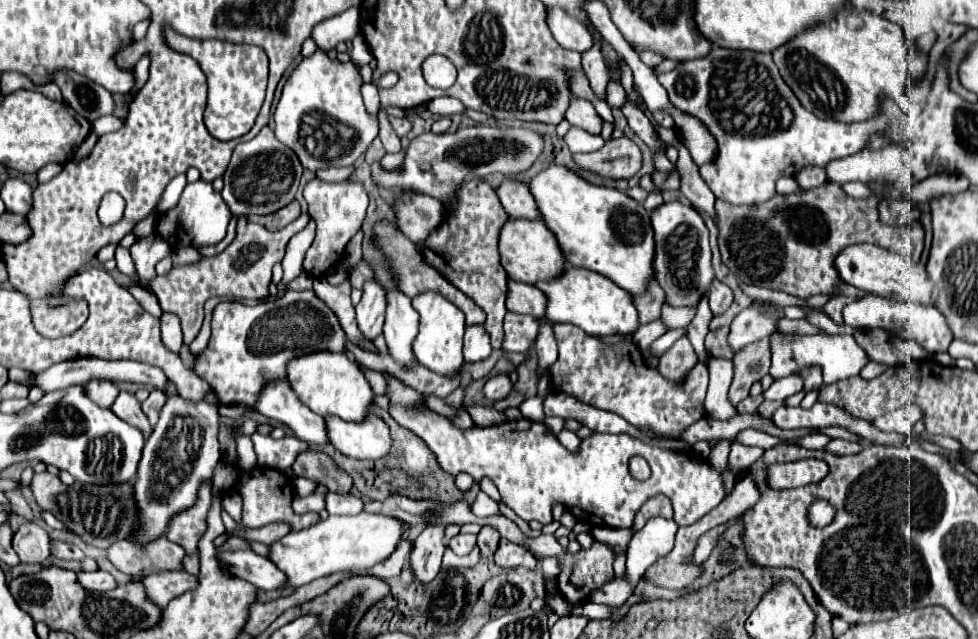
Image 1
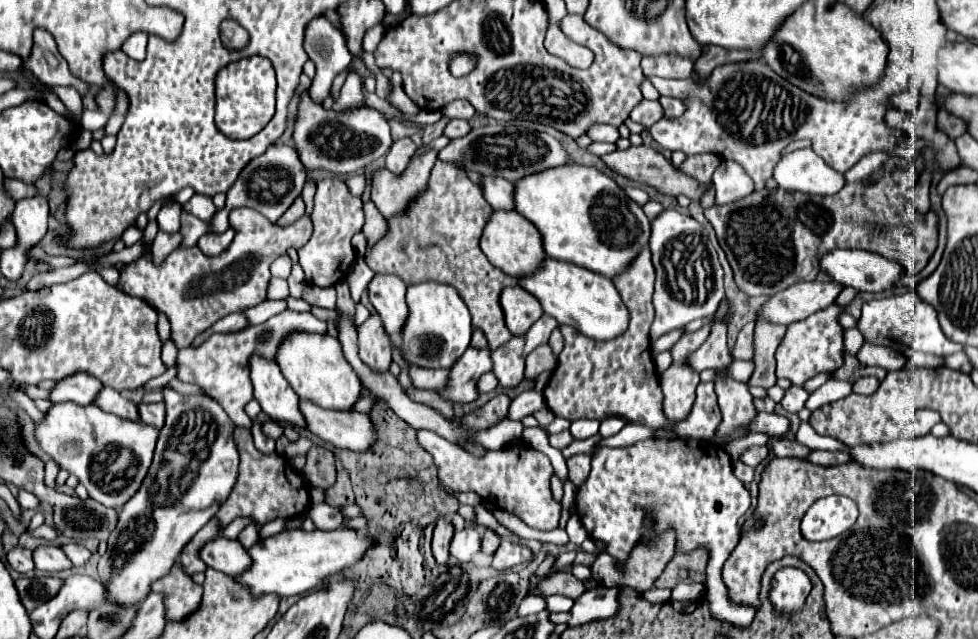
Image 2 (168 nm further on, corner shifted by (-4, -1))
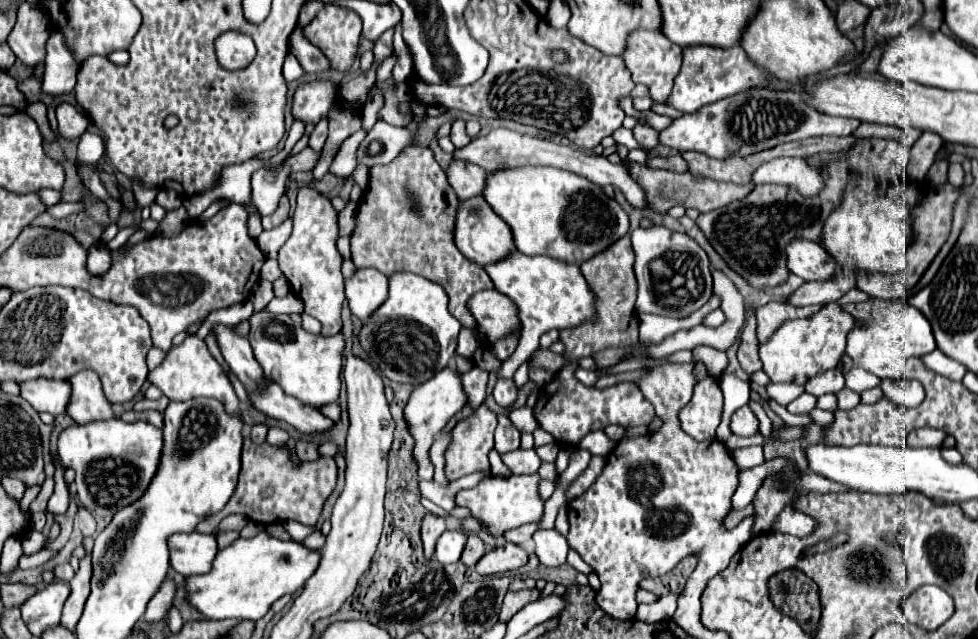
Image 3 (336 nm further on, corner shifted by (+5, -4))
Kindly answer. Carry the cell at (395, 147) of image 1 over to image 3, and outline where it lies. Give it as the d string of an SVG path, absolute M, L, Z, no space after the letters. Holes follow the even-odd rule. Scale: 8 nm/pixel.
M422 146L406 148L392 164L370 168L368 188L358 200L350 250L356 268L376 268L386 276L392 276L392 272L412 272L440 284L450 298L450 314L462 326L476 328L466 302L474 292L494 288L494 284L482 266L456 250L452 228L458 202L432 150Z

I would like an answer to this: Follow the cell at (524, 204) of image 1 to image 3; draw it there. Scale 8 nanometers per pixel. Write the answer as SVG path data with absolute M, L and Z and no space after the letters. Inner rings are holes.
M452 160L446 170L446 176L460 200L480 196L484 192L484 178L488 178L484 168L464 160Z

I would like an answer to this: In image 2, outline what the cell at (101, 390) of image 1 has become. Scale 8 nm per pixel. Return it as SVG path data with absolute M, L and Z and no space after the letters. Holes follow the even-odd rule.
M75 373L51 391L51 401L75 401L77 405L91 405L105 385L89 373Z

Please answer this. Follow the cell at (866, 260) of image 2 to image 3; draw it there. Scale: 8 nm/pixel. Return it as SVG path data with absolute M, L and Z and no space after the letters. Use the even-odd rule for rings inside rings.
M796 238L786 244L786 266L802 280L826 280L836 274L836 262L810 240Z

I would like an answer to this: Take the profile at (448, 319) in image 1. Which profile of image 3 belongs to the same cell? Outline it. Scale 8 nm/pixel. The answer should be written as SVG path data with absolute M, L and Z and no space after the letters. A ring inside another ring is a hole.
M396 272L388 278L388 298L376 308L358 332L358 342L370 362L392 382L422 384L446 368L456 352L460 322L448 312L446 292L426 278L410 272Z

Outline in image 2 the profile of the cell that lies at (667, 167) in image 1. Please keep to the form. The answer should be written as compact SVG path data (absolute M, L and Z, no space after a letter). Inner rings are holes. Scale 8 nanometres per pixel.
M643 99L639 105L633 107L629 117L635 123L643 125L643 127L651 127L653 123L657 123L663 117L663 109L661 109L659 101L647 101L647 99Z

